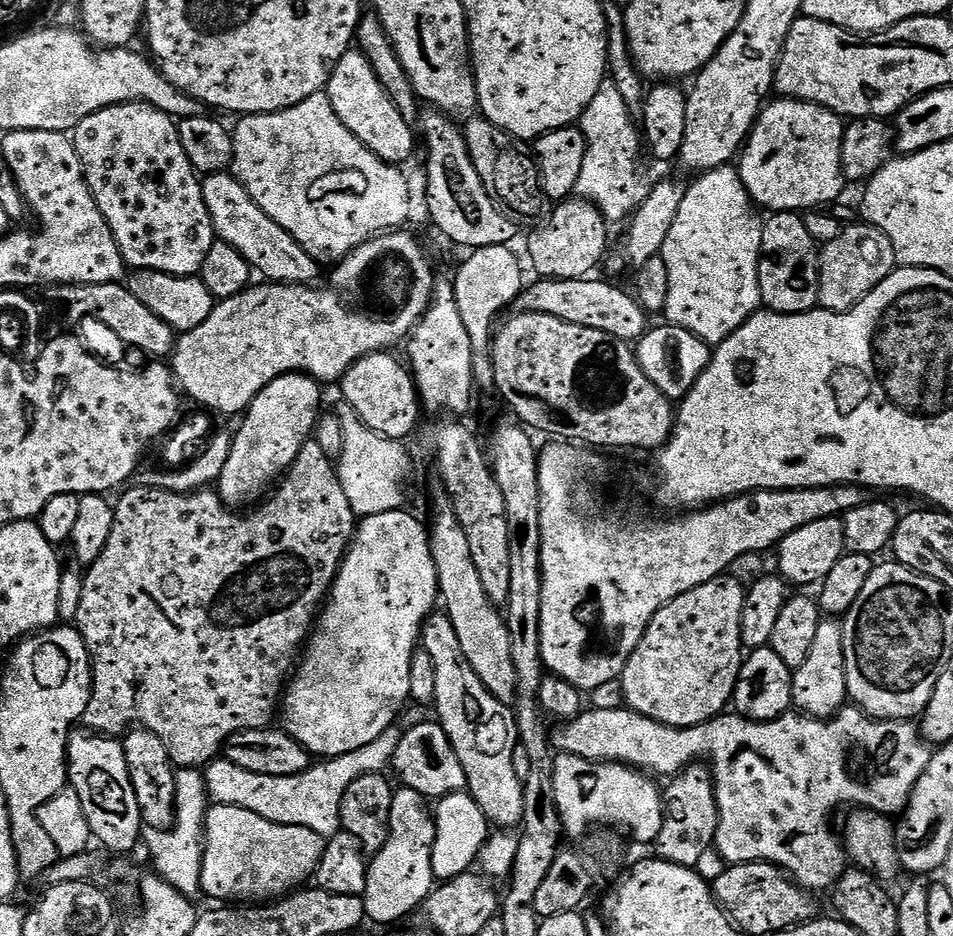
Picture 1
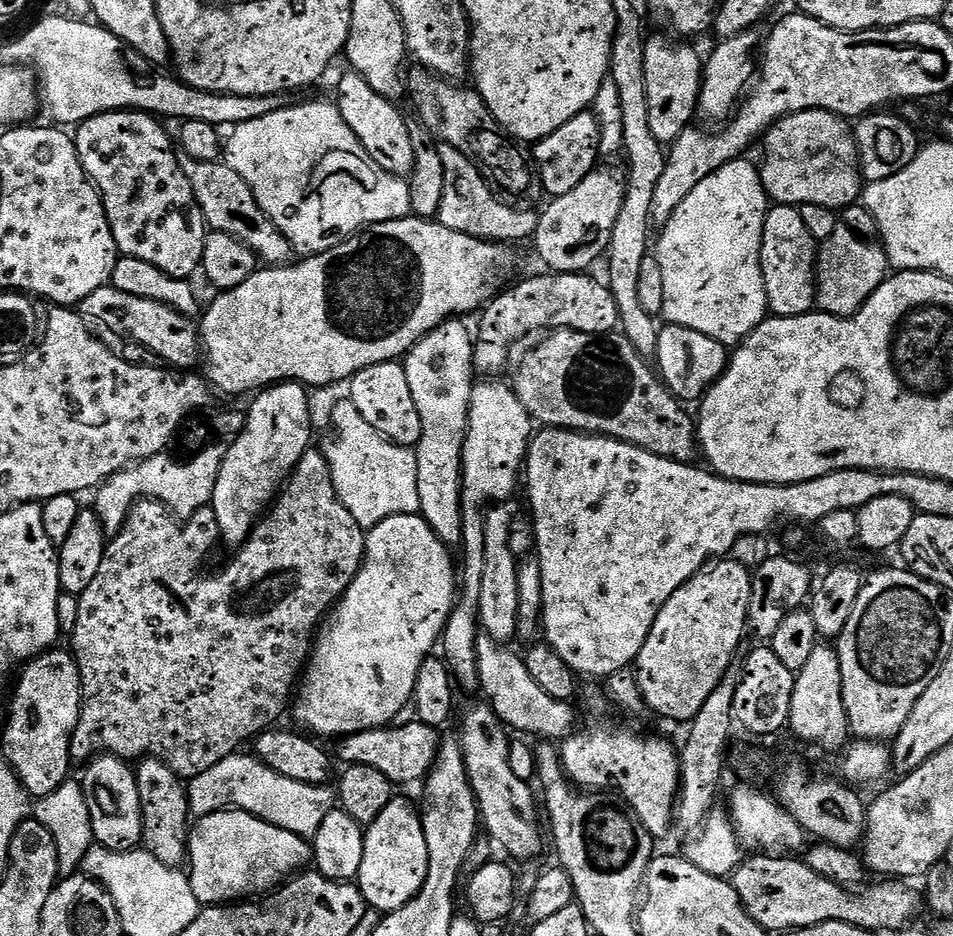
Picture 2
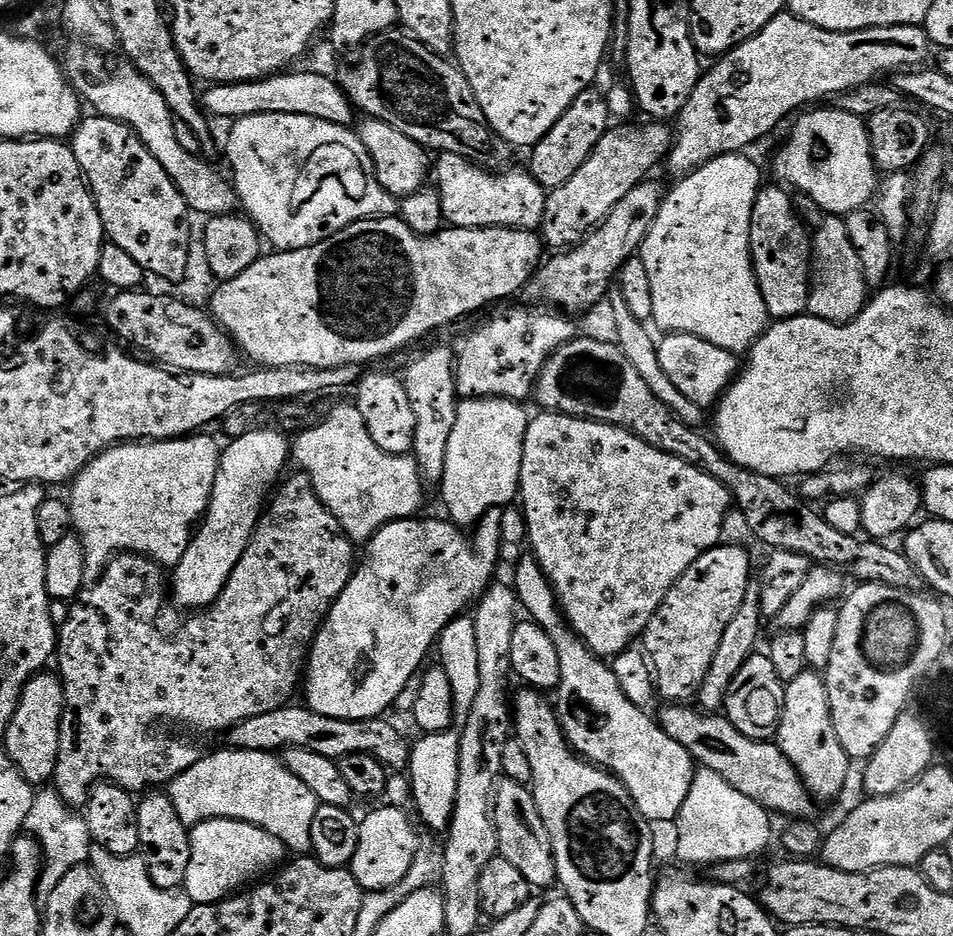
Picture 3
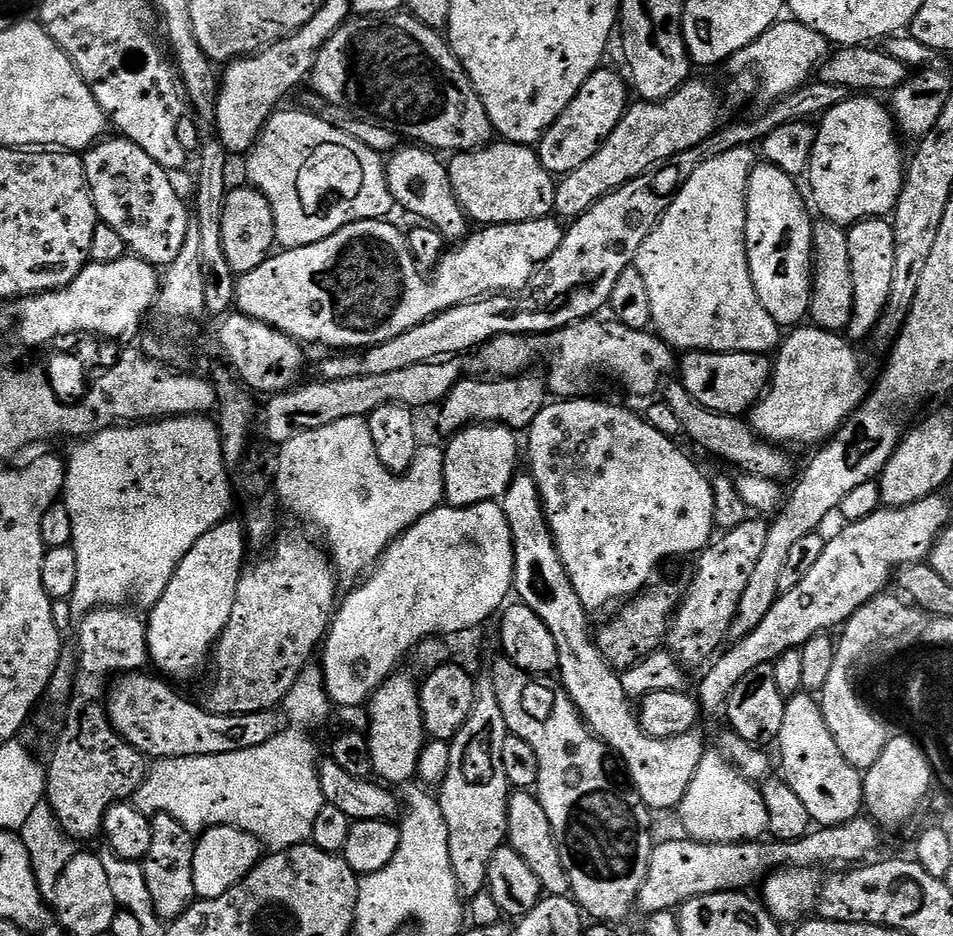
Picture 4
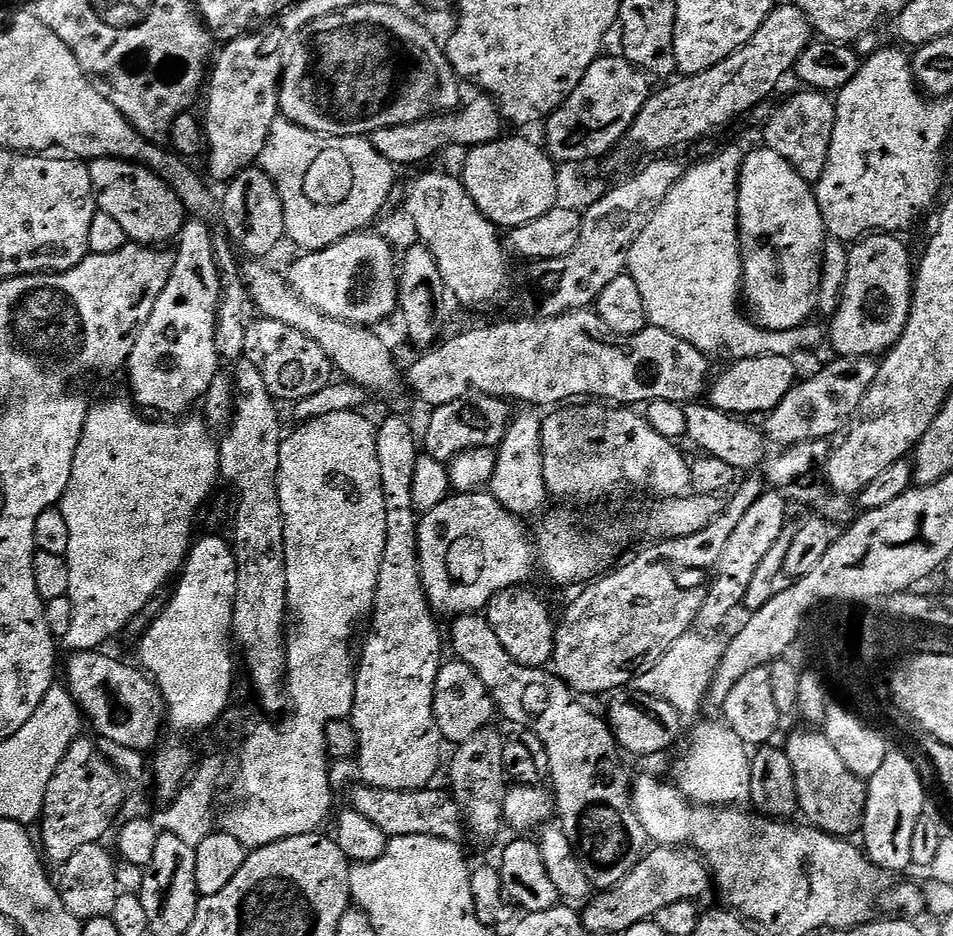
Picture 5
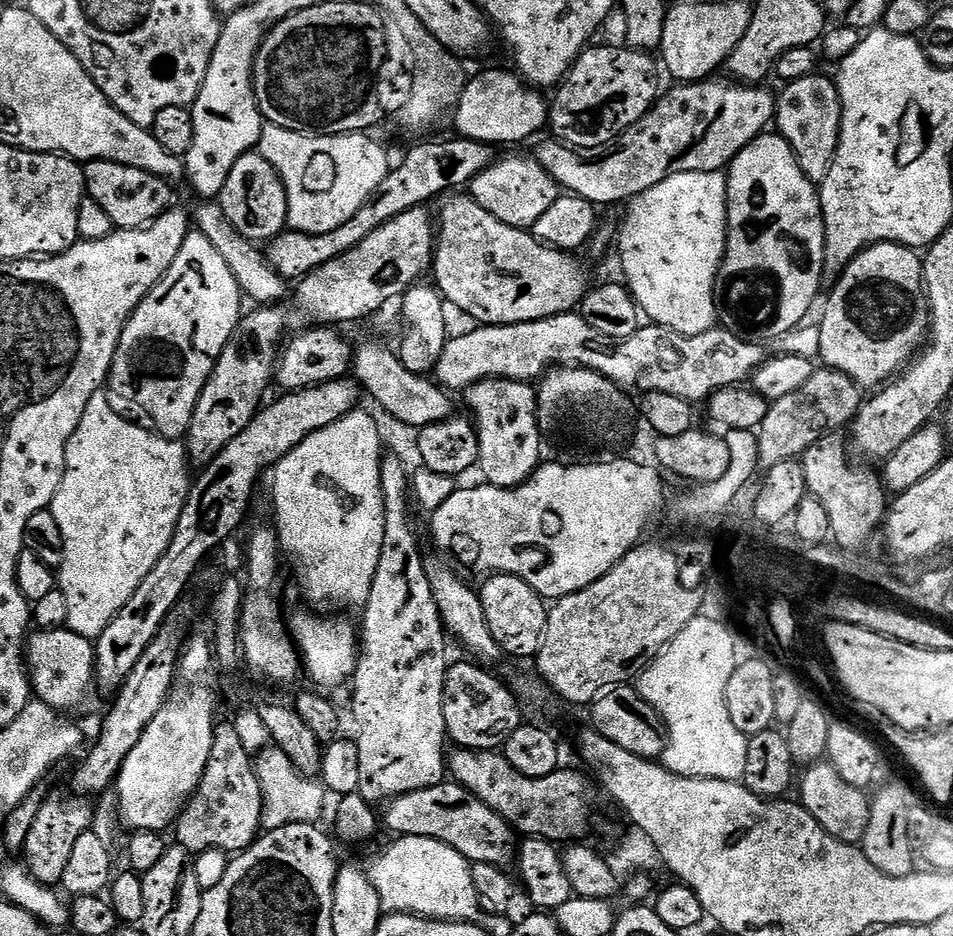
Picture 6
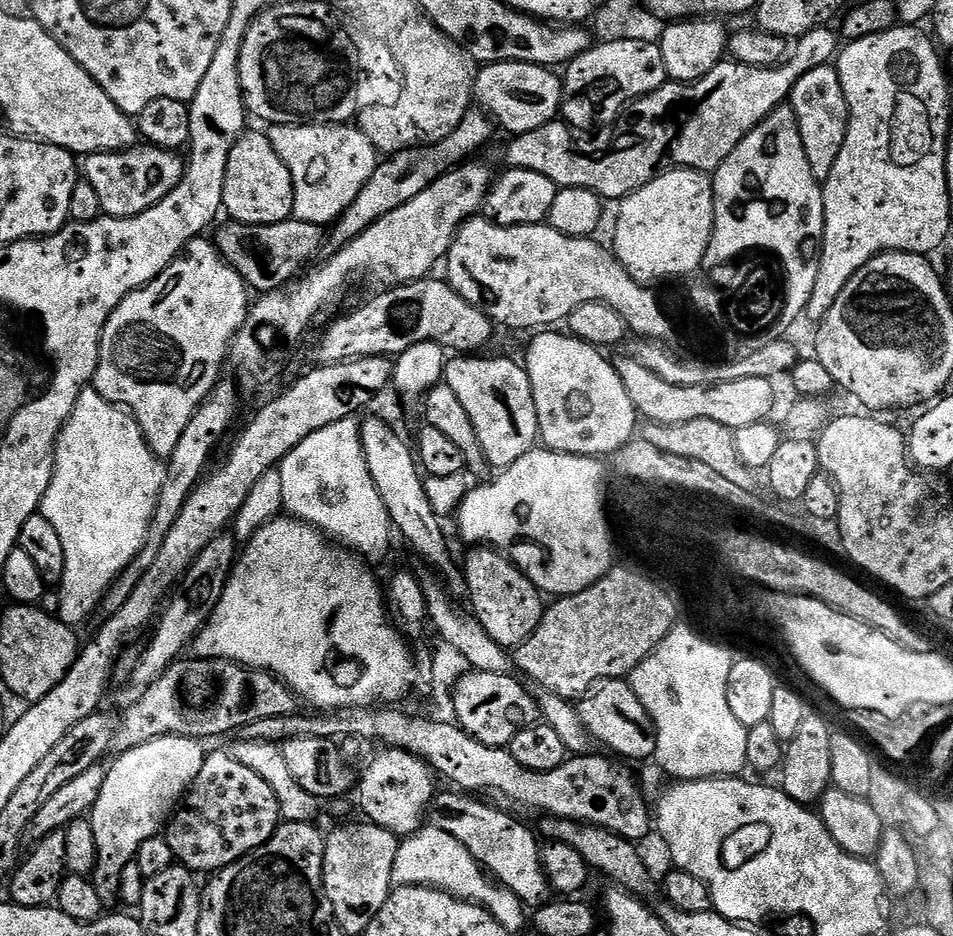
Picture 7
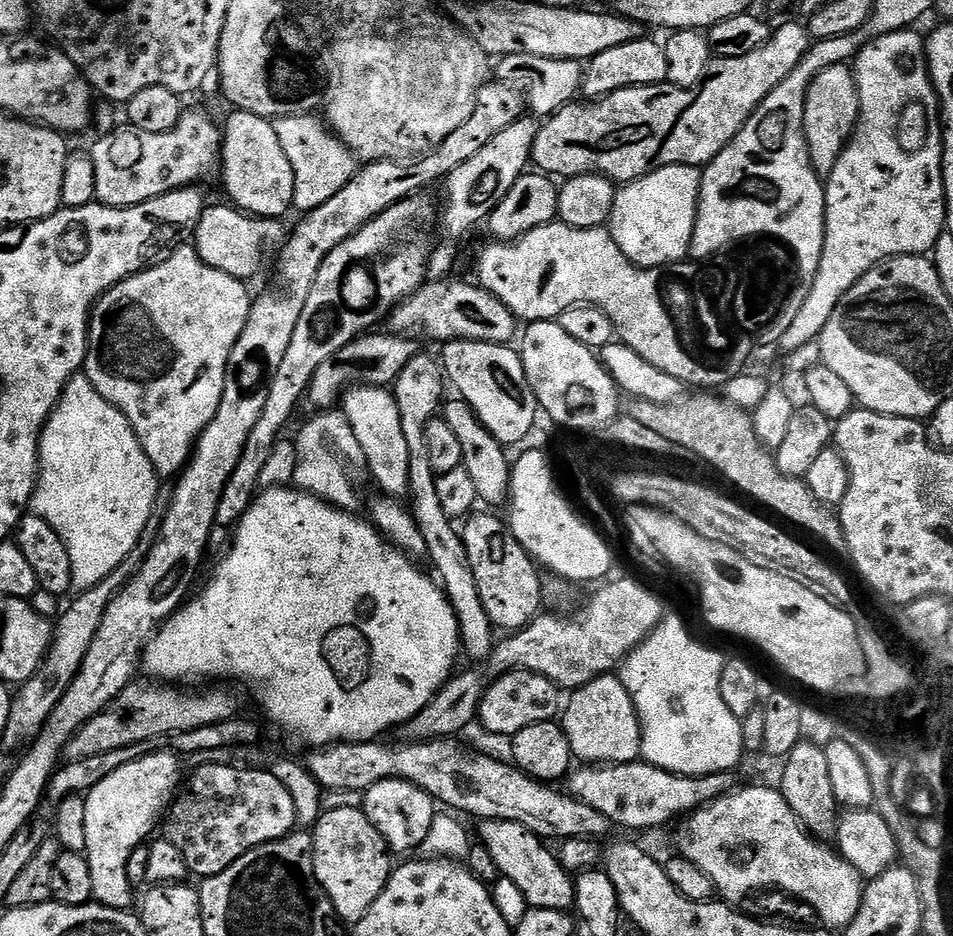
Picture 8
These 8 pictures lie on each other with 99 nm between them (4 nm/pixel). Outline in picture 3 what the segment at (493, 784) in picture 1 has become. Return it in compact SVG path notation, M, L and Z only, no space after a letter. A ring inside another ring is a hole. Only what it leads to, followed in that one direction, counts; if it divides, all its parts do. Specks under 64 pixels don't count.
M505 779L496 789L494 801L496 833L500 842L499 855L511 862L530 882L533 889L548 888L557 883L556 858L552 849L552 839L538 812L536 799L532 797L531 787Z

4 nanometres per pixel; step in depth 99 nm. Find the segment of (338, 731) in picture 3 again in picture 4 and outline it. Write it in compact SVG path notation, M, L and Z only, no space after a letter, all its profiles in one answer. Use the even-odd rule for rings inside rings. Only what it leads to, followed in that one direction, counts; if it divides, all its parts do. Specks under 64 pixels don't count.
M148 674L121 675L106 693L106 707L108 720L114 731L146 758L173 760L191 756L234 754L234 750L250 750L254 746L262 746L282 731L279 711L214 714L207 707L200 705L199 708L194 701L179 696L167 679L144 675Z

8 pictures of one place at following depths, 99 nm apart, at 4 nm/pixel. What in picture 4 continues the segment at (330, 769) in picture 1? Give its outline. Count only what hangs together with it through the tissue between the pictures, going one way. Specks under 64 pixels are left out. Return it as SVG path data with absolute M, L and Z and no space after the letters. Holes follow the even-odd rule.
M288 727L280 735L270 738L270 742L254 746L250 750L234 750L234 754L174 758L153 763L144 780L143 791L172 792L176 800L201 800L204 804L220 804L219 823L241 828L256 837L261 845L268 847L269 844L269 849L272 850L309 843L314 830L314 818L318 818L318 810L325 806L316 744L302 729Z

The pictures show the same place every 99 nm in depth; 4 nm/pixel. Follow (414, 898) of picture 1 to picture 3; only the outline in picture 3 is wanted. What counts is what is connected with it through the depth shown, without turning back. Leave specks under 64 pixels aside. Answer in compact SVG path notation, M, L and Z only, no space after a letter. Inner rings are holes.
M383 806L376 808L368 817L360 820L358 834L358 850L354 850L354 858L350 870L365 893L390 892L403 885L416 854L422 847L422 841L416 837L416 828L400 806Z

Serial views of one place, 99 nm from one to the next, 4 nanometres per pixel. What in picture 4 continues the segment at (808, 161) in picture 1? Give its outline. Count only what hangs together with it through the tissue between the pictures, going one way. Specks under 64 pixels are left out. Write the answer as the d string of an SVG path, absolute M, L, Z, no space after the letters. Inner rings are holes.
M864 96L859 100L864 108L841 106L824 113L816 130L814 150L806 173L806 181L812 187L811 199L814 201L815 211L820 211L819 215L823 219L832 220L841 226L851 226L860 220L884 218L895 212L905 183L906 156L904 158L900 153L901 137L889 105L884 103L877 108L868 108L872 104L871 97Z

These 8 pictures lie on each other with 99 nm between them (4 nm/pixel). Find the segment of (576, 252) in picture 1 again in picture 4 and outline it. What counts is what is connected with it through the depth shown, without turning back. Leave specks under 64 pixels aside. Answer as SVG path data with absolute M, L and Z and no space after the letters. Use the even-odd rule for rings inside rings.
M689 78L678 91L665 100L640 100L633 103L614 126L610 138L578 170L568 173L556 185L557 217L571 222L594 206L606 194L618 190L626 182L649 172L656 165L698 146L721 127L720 96L712 84Z

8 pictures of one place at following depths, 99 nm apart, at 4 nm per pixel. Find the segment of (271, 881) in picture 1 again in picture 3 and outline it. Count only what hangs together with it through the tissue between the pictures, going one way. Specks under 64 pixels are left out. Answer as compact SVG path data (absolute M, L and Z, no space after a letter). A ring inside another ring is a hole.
M204 820L197 828L191 829L192 837L191 864L184 883L183 891L187 893L193 905L218 904L229 896L263 881L269 874L275 873L289 859L290 853L274 834L241 820Z

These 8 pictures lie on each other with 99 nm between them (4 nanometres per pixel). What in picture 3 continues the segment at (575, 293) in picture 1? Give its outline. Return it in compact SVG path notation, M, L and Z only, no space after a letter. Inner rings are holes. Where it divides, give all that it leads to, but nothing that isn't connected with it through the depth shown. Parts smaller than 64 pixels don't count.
M508 308L493 320L476 329L456 352L456 394L465 400L514 400L528 402L533 399L536 382L544 364L564 344L577 339L575 319L552 310L535 312L532 308Z

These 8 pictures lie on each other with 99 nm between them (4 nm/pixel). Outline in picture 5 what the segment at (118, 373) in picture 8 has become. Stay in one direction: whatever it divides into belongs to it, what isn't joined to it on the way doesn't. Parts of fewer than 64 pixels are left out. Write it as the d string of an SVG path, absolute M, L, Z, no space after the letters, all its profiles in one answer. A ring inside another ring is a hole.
M200 218L185 219L184 228L178 237L180 249L175 249L174 252L176 265L166 282L166 290L158 294L158 302L154 302L154 310L150 310L150 318L146 318L126 365L128 380L136 395L135 403L141 409L153 408L156 412L169 412L172 415L169 417L172 418L184 414L179 412L186 411L195 400L197 403L203 397L222 367L216 349L216 305L220 303L220 272L216 269L212 249L212 228L204 224L207 223Z

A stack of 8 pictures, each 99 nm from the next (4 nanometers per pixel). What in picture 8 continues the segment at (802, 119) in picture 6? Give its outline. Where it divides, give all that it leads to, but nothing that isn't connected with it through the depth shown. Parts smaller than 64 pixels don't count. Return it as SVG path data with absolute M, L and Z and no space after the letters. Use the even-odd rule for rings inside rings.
M848 64L830 66L812 79L804 107L804 133L810 150L810 162L821 178L827 178L834 170L859 120L860 99L856 74Z

